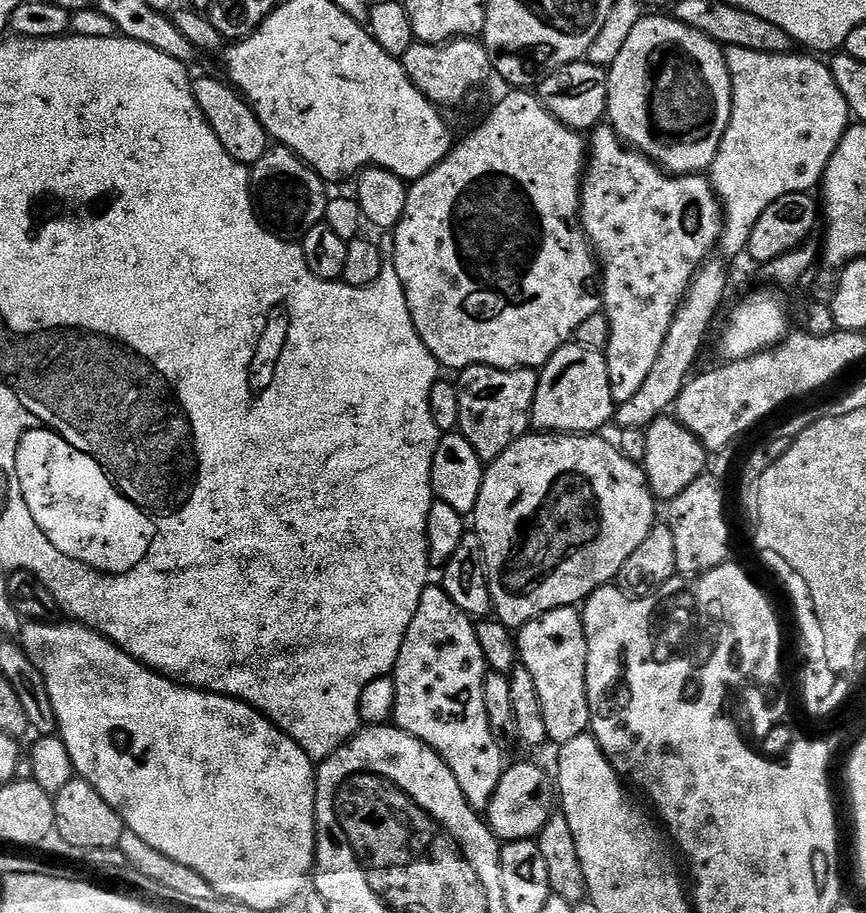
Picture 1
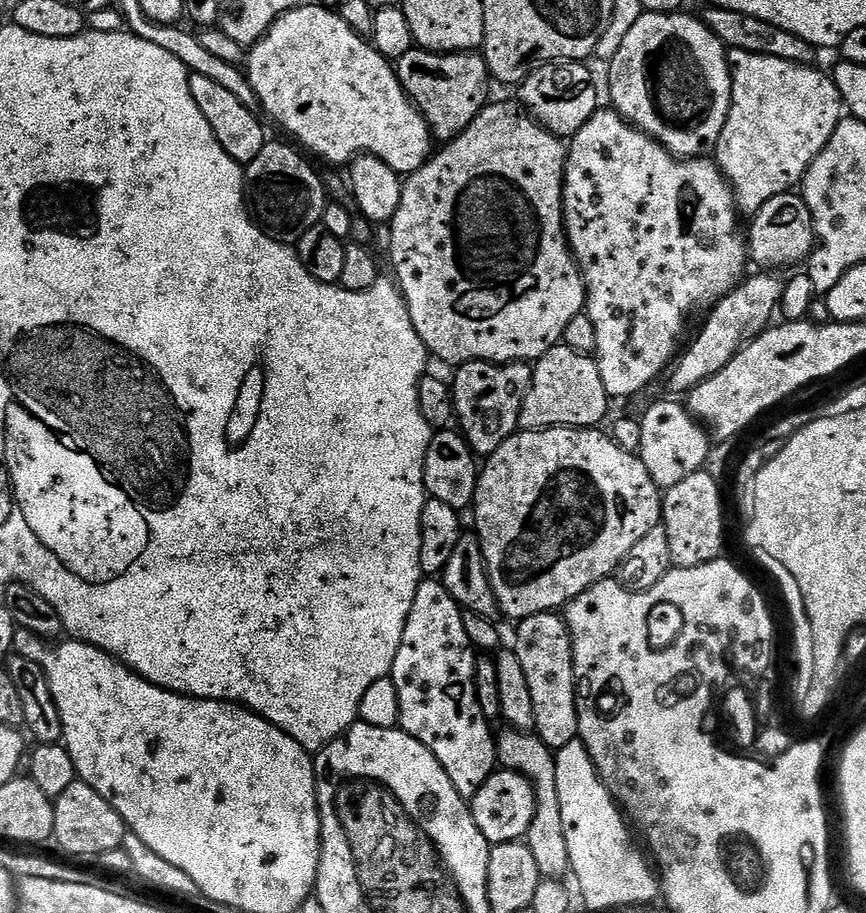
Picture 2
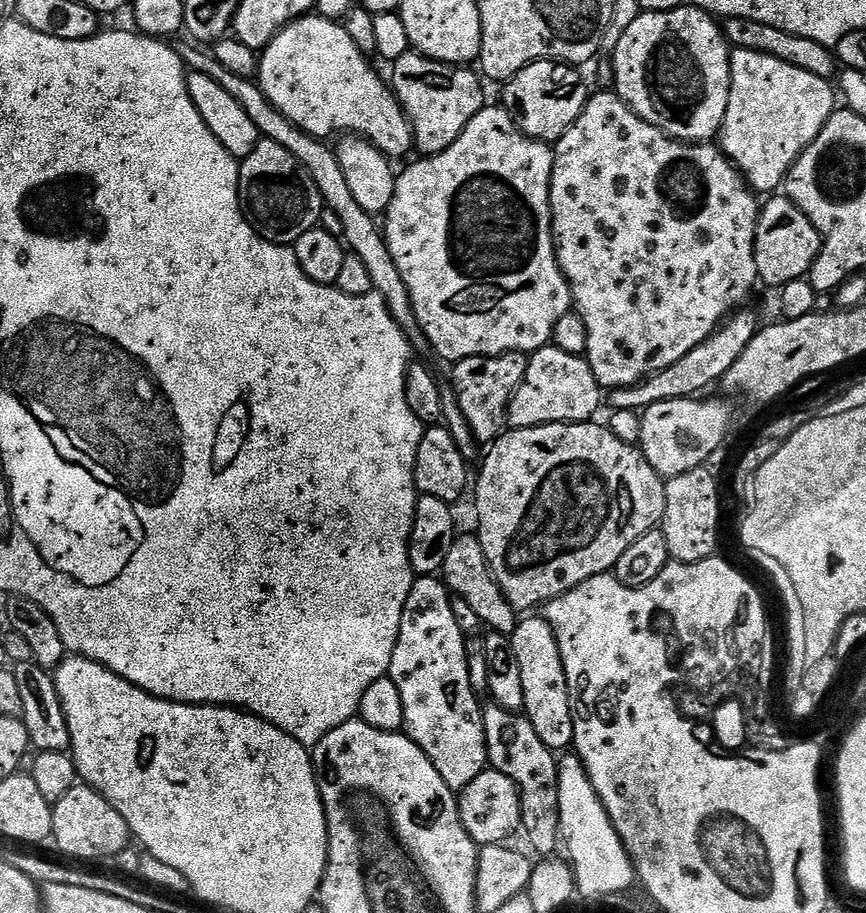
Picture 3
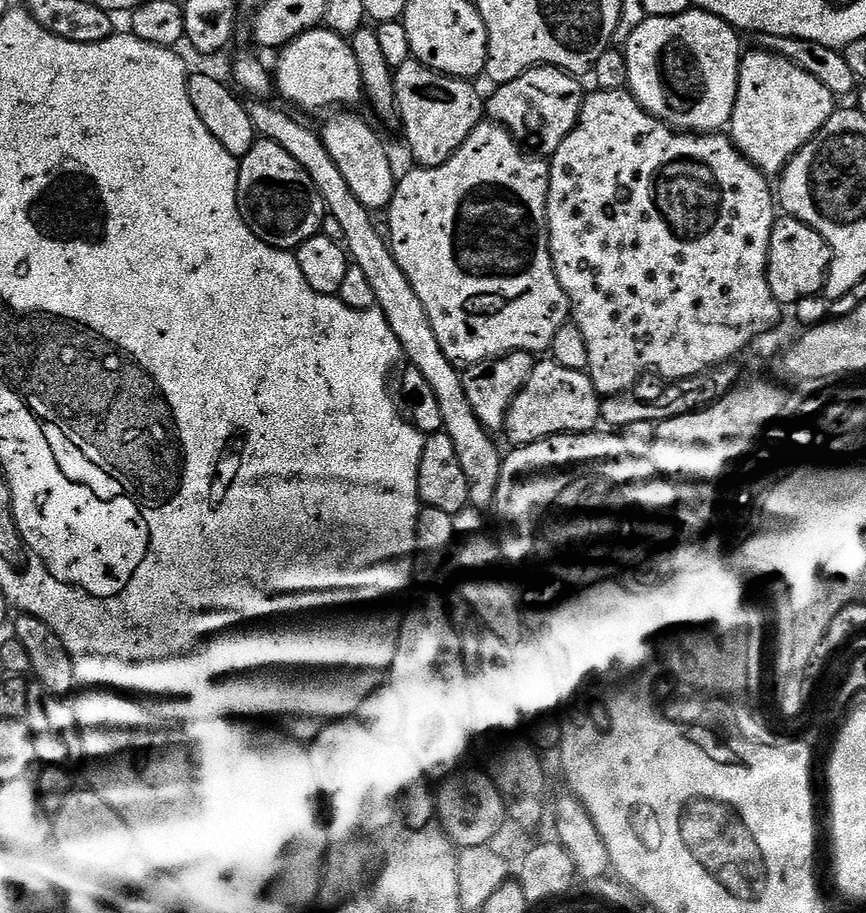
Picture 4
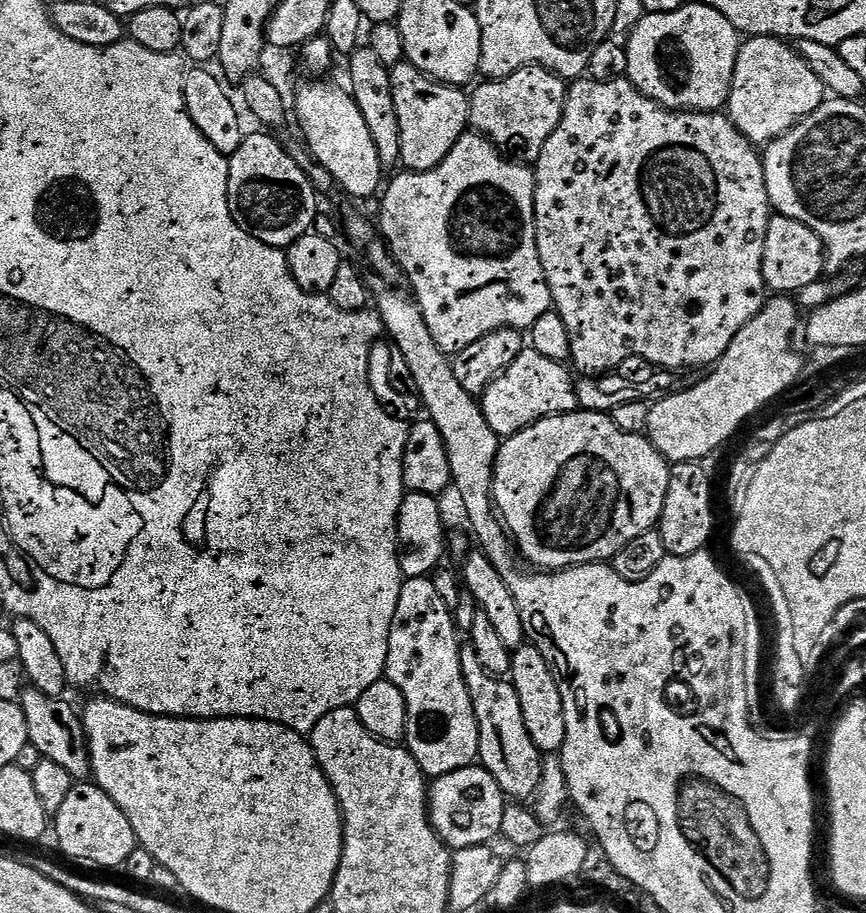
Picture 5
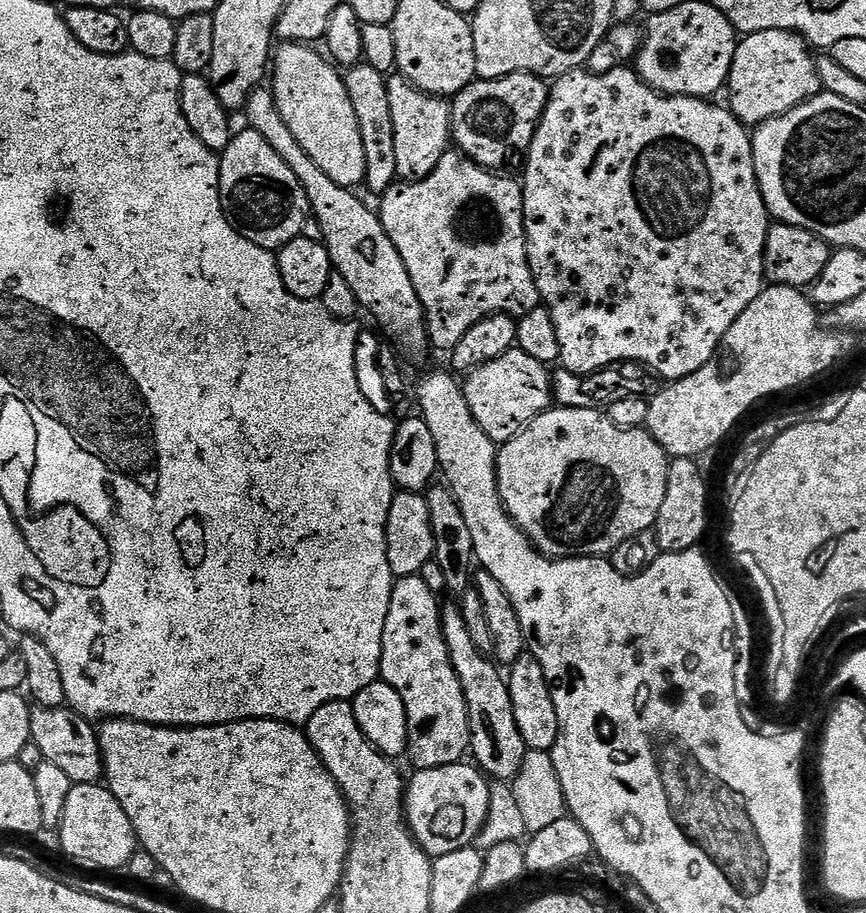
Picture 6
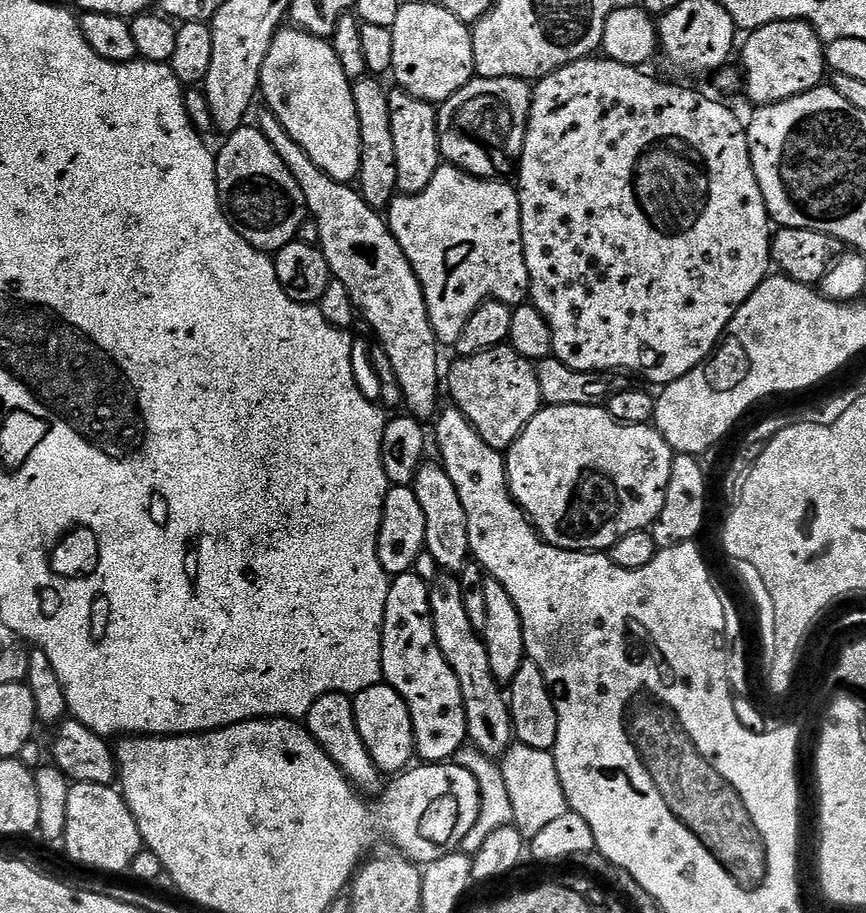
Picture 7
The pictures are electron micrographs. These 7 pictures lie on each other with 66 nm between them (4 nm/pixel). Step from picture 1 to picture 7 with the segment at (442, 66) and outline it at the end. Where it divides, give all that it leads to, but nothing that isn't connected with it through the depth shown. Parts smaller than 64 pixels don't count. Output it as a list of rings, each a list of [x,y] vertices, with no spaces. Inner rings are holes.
[[[399,86],[393,89],[388,92],[388,101],[392,111],[390,130],[394,130],[394,155],[398,162],[396,186],[403,195],[413,196],[430,186],[430,178],[434,178],[442,163],[436,117],[438,108],[435,103],[420,100]]]

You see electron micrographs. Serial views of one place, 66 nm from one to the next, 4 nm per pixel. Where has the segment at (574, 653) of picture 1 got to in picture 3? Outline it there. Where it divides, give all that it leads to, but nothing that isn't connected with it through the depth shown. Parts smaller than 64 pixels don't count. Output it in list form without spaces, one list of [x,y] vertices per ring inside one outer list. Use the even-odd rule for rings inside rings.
[[[532,614],[529,620],[521,619],[510,637],[514,646],[514,658],[518,658],[518,674],[522,674],[523,715],[528,717],[534,734],[557,754],[572,748],[574,718],[570,710],[570,690],[566,682],[566,670],[562,666],[562,654],[554,638],[554,630],[548,621]]]

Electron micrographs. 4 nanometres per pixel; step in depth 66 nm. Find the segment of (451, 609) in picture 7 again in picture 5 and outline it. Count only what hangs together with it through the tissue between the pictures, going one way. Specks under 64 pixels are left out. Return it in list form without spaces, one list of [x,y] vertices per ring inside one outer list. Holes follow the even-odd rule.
[[[471,646],[461,647],[460,661],[462,678],[466,682],[466,690],[470,694],[478,722],[479,763],[492,775],[494,782],[498,782],[509,801],[531,801],[536,795],[542,754],[534,746],[530,730],[526,730],[526,722],[522,718],[522,702],[518,702],[516,687],[507,679],[490,674],[486,666],[478,662],[478,654],[474,654]]]

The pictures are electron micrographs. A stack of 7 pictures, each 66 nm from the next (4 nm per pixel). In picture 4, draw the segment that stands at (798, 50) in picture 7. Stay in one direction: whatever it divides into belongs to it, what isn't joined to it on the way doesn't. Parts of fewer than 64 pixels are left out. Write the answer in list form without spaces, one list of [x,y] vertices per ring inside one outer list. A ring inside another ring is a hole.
[[[745,51],[740,58],[730,139],[755,168],[765,174],[776,174],[783,169],[788,157],[832,116],[834,97],[814,74],[806,74],[806,70],[794,66],[794,62],[775,52],[755,51]]]

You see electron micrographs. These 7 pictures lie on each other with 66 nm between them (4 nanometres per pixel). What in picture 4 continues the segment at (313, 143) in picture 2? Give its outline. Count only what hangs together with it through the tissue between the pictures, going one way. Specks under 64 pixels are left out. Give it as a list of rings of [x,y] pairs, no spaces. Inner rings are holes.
[[[326,27],[312,28],[279,49],[274,64],[274,88],[304,112],[316,112],[327,104],[356,106],[361,103],[362,89],[358,62],[352,53],[351,43],[345,37]]]

